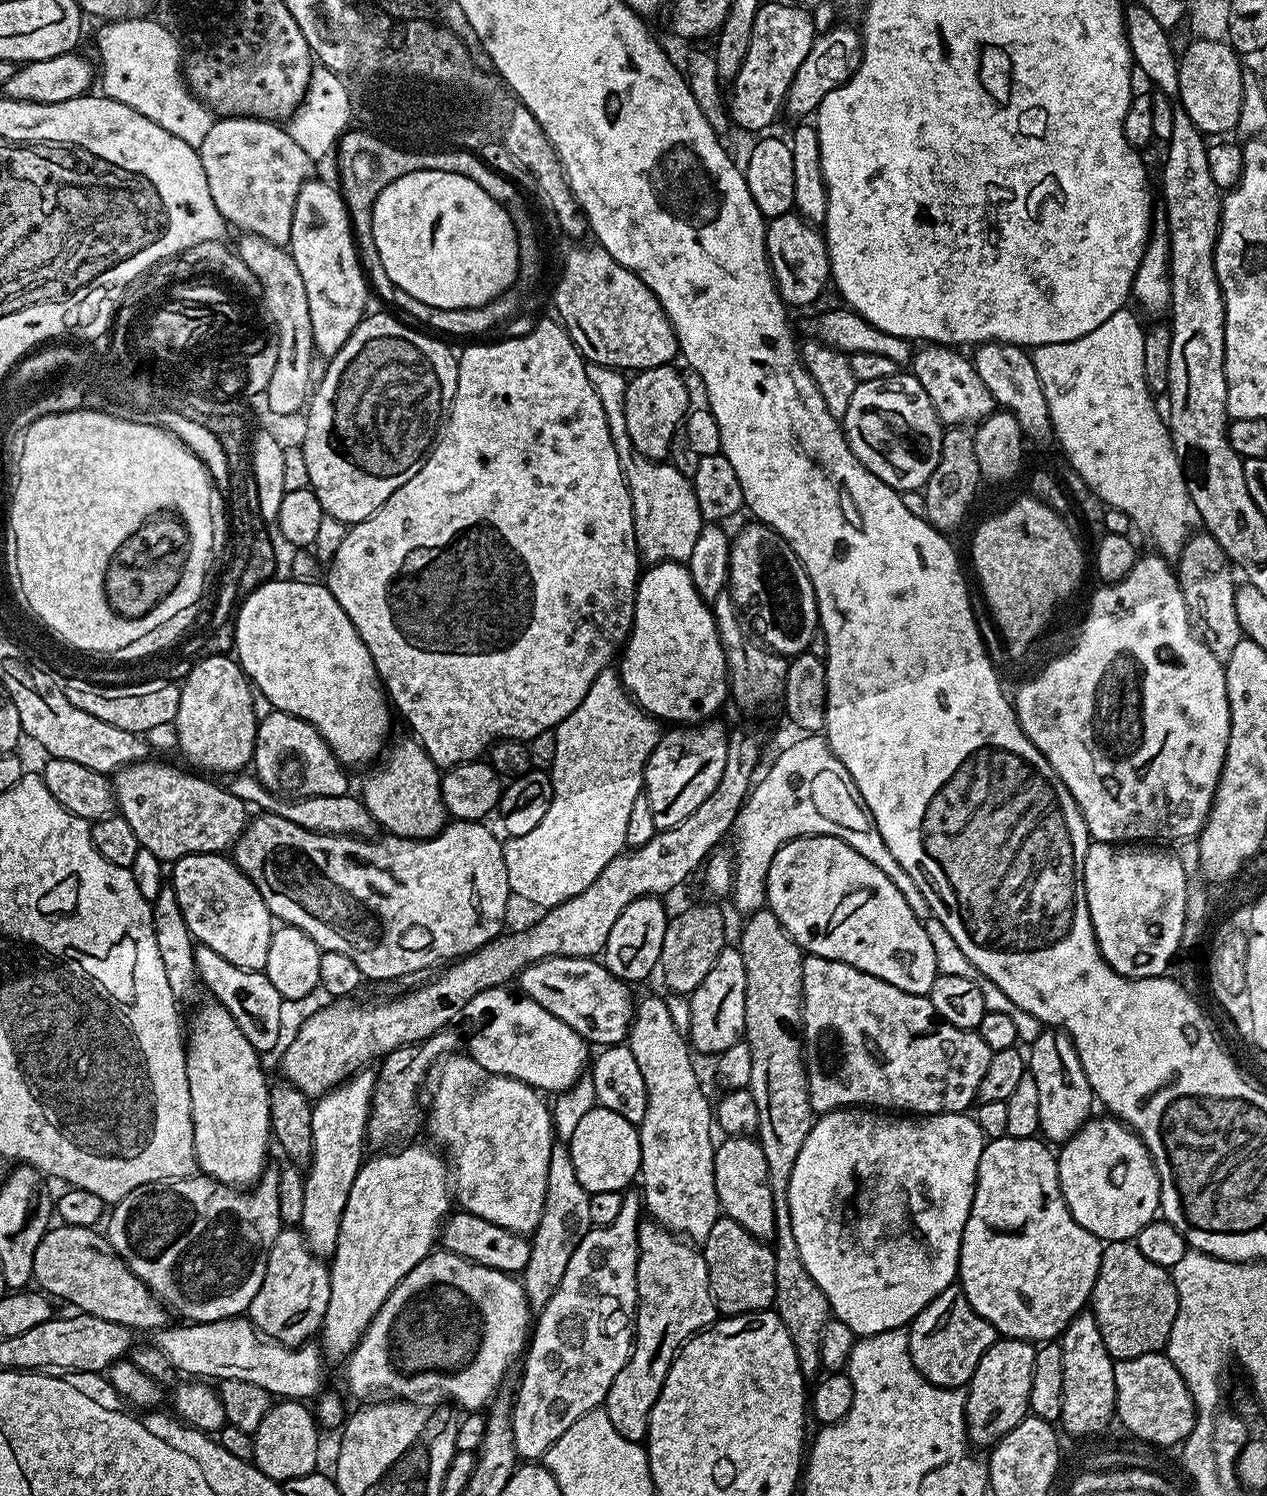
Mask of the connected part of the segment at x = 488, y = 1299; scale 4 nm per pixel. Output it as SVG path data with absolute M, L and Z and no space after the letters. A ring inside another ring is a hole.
M433 1250L429 1252L426 1259L418 1262L418 1266L414 1266L414 1270L410 1270L410 1274L406 1274L406 1278L402 1278L402 1282L398 1282L398 1286L394 1286L390 1298L386 1298L386 1302L382 1302L382 1310L378 1310L378 1314L374 1314L374 1318L364 1332L363 1338L358 1342L358 1346L346 1358L346 1363L343 1365L343 1367L345 1366L344 1384L348 1387L349 1394L357 1396L360 1402L379 1397L376 1396L379 1392L388 1392L384 1394L398 1400L407 1400L417 1406L440 1406L436 1404L442 1403L443 1400L453 1400L458 1407L468 1408L464 1410L480 1410L480 1407L483 1409L497 1395L496 1387L499 1386L500 1379L507 1374L508 1367L515 1360L517 1363L518 1357L525 1351L526 1341L530 1336L528 1312L530 1313L528 1295L524 1293L523 1283L515 1275L499 1272L486 1266L478 1266L474 1261L462 1258L453 1252Z

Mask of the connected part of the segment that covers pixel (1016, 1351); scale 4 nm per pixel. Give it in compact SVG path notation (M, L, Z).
M998 1338L990 1346L990 1350L982 1354L982 1362L978 1362L978 1370L974 1370L964 1398L968 1439L973 1445L997 1444L1030 1414L1030 1378L1034 1378L1036 1350L1037 1345L1026 1340Z

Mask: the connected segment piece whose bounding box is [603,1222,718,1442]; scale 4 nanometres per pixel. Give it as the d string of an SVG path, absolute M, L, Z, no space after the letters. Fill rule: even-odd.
M655 1222L641 1223L638 1246L638 1298L632 1353L626 1366L618 1370L618 1378L614 1378L603 1407L610 1422L614 1422L614 1430L618 1430L622 1438L640 1442L648 1435L648 1415L666 1382L666 1374L677 1352L696 1333L715 1324L718 1313L712 1300L710 1274L699 1247Z

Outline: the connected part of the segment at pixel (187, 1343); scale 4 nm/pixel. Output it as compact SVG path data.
M247 1318L215 1320L205 1324L184 1322L181 1325L181 1328L165 1326L159 1329L155 1333L154 1344L168 1356L177 1373L185 1372L188 1375L185 1377L207 1378L212 1382L239 1378L242 1382L262 1386L262 1390L272 1393L273 1397L299 1401L308 1398L304 1396L315 1397L321 1391L320 1379L324 1376L325 1361L315 1343L288 1348L277 1340L260 1335Z

